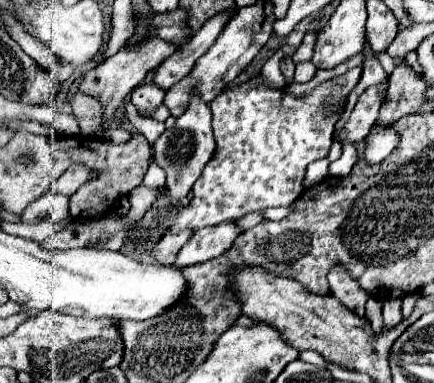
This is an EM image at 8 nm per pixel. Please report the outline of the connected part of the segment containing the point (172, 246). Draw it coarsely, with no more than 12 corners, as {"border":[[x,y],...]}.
{"border":[[192,230],[164,236],[152,258],[172,266],[178,250],[188,242]]}

